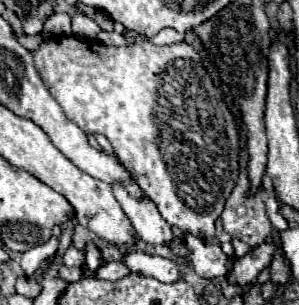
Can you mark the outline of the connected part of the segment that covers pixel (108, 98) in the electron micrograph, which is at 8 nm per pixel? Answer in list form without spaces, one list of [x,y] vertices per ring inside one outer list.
[[[62,36],[62,38],[50,38],[46,40],[40,50],[34,52],[34,64],[42,76],[42,80],[46,82],[50,94],[56,98],[56,102],[62,106],[64,114],[84,132],[90,134],[104,134],[110,144],[114,146],[114,152],[118,156],[118,160],[126,166],[126,170],[136,178],[138,186],[142,188],[142,192],[152,198],[152,202],[156,202],[160,214],[164,214],[164,220],[172,226],[178,226],[180,230],[188,230],[190,234],[196,234],[198,238],[212,238],[214,236],[214,222],[220,216],[220,210],[224,210],[224,202],[230,196],[232,188],[238,182],[238,162],[240,162],[240,132],[236,126],[236,118],[230,112],[228,104],[224,102],[222,92],[214,86],[208,70],[204,68],[204,62],[200,58],[200,54],[186,42],[178,42],[178,44],[170,44],[170,46],[156,46],[152,42],[134,42],[122,48],[106,48],[94,40],[80,40],[74,36]]]

